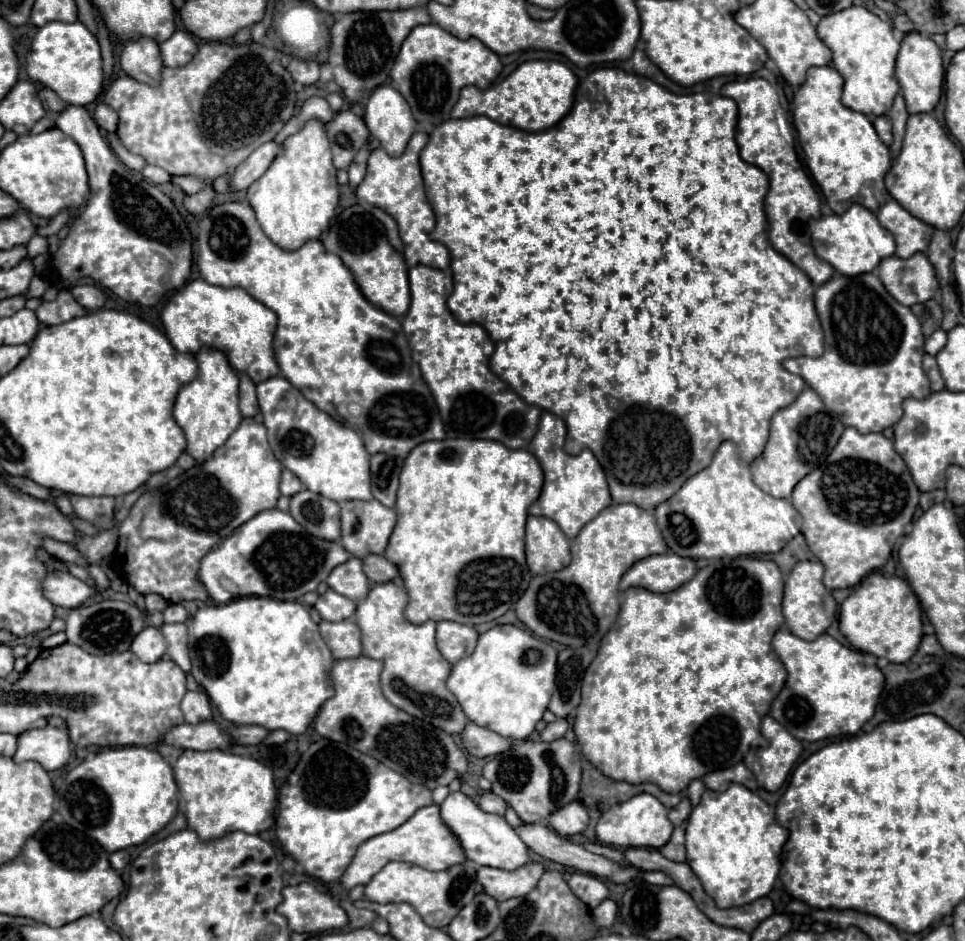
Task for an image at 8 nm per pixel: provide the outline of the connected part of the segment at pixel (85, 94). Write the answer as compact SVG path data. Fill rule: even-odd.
M48 22L32 40L26 56L26 72L32 82L40 82L42 86L54 90L66 104L86 106L98 98L104 82L98 40L82 22Z

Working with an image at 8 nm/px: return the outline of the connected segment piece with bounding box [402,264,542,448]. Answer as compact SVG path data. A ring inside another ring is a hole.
M418 264L418 266L408 270L408 280L410 280L412 302L410 302L408 314L402 320L402 326L404 326L404 332L408 336L412 358L420 364L422 376L424 376L426 384L430 386L430 390L434 394L434 400L438 404L446 436L448 438L486 438L486 440L498 440L506 448L526 448L530 444L530 438L534 438L534 434L536 434L542 410L538 406L528 404L528 408L530 408L530 428L528 428L526 402L524 402L524 408L522 408L520 398L514 396L514 392L510 392L508 386L498 376L494 376L492 370L490 370L490 356L494 352L494 342L490 340L486 330L480 324L458 322L452 316L452 312L448 310L446 300L454 290L452 272L450 270L434 270L430 266ZM504 392L508 392L508 410L504 406L506 402L502 400Z

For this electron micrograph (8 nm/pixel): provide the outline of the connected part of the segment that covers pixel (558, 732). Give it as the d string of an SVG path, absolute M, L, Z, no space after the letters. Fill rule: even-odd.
M556 720L556 722L552 722L552 724L546 724L546 728L542 730L540 738L542 738L544 742L552 742L554 738L562 738L566 730L568 730L568 722L566 722L566 720Z

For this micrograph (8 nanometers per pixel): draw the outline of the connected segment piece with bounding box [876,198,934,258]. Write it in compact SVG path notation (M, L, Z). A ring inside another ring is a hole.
M890 198L878 210L880 224L894 234L896 240L896 256L910 258L916 252L924 252L930 236L934 232L932 226L914 218L906 208L902 208L894 198Z

